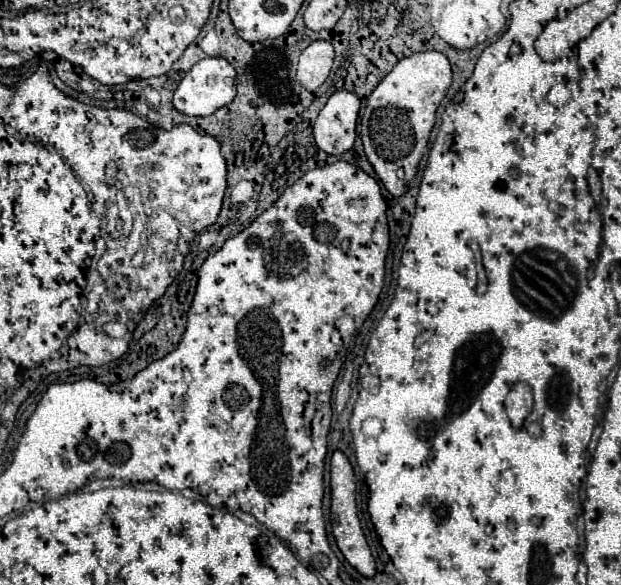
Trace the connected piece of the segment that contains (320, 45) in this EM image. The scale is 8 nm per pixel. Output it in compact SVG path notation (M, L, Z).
M312 41L298 59L298 81L304 89L316 91L330 75L334 63L334 47L330 41Z

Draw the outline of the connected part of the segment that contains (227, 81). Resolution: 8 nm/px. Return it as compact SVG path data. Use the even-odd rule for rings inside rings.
M224 57L200 59L180 81L174 91L174 107L184 115L212 115L216 109L228 105L236 95L236 71Z

